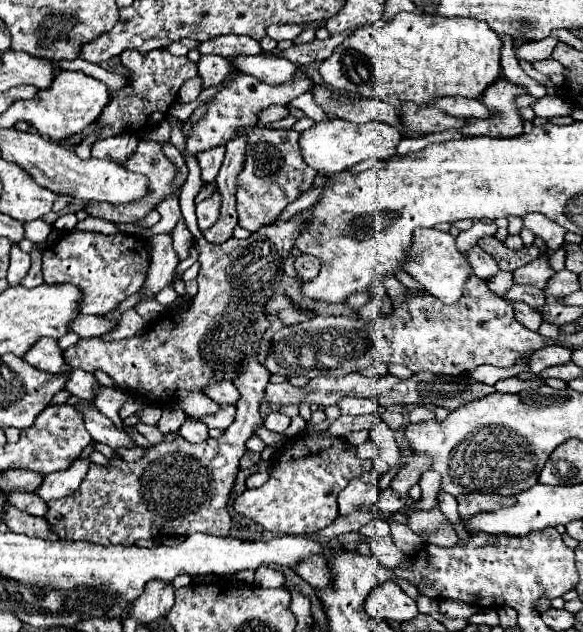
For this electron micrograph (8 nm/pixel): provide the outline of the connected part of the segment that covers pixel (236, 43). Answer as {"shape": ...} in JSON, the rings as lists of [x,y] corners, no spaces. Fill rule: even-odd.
{"shape":[[[218,36],[214,40],[206,40],[198,46],[200,54],[218,54],[224,58],[232,58],[232,56],[242,56],[242,54],[260,54],[262,46],[258,40],[250,38],[250,36]]]}

